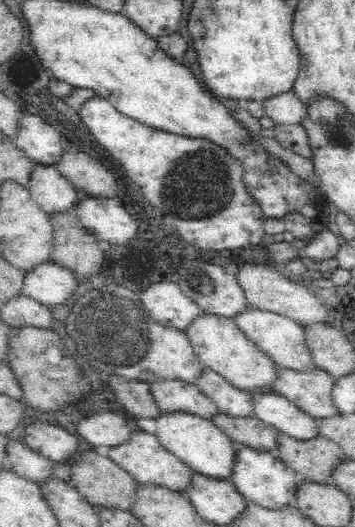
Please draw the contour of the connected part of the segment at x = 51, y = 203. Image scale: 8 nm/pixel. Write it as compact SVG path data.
M34 163L29 175L28 190L46 213L73 209L78 193L56 164Z

